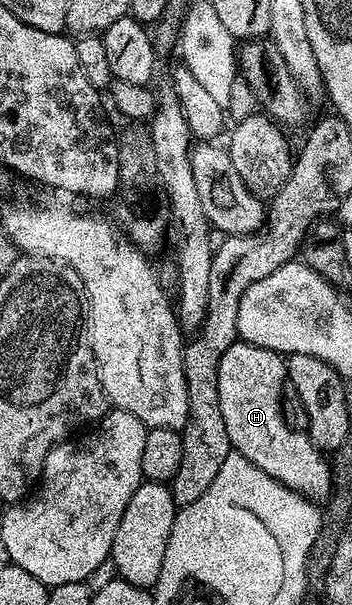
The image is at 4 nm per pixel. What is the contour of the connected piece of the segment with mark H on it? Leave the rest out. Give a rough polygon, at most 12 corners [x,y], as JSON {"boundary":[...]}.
{"boundary":[[255,344],[220,358],[231,449],[306,499],[332,464],[282,413],[286,361]]}

